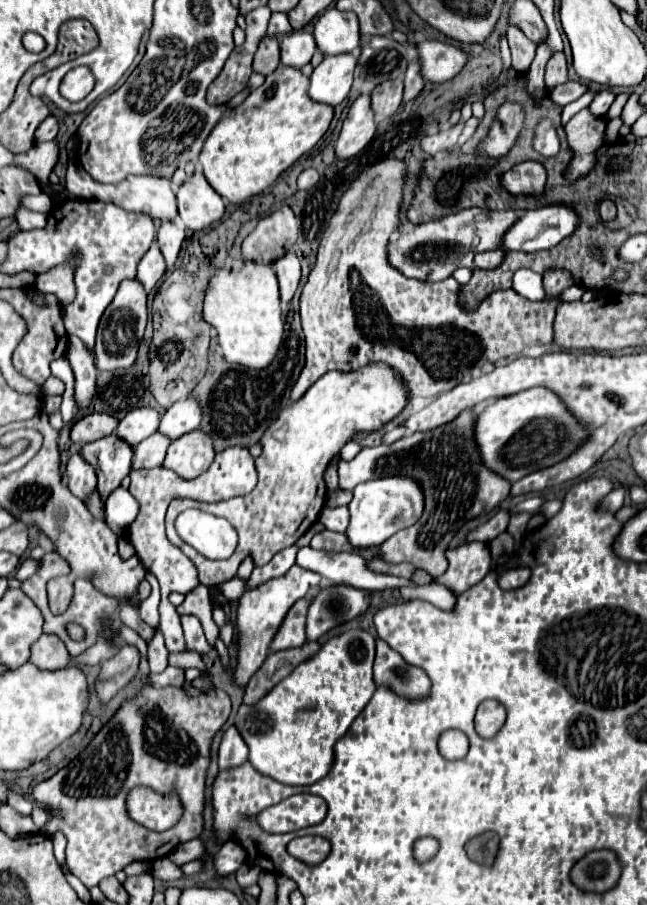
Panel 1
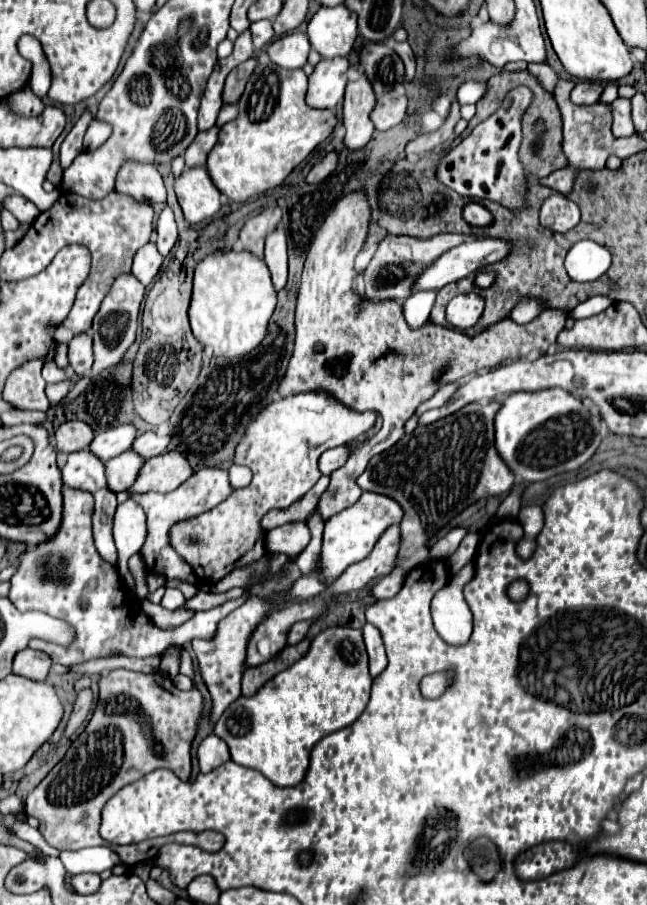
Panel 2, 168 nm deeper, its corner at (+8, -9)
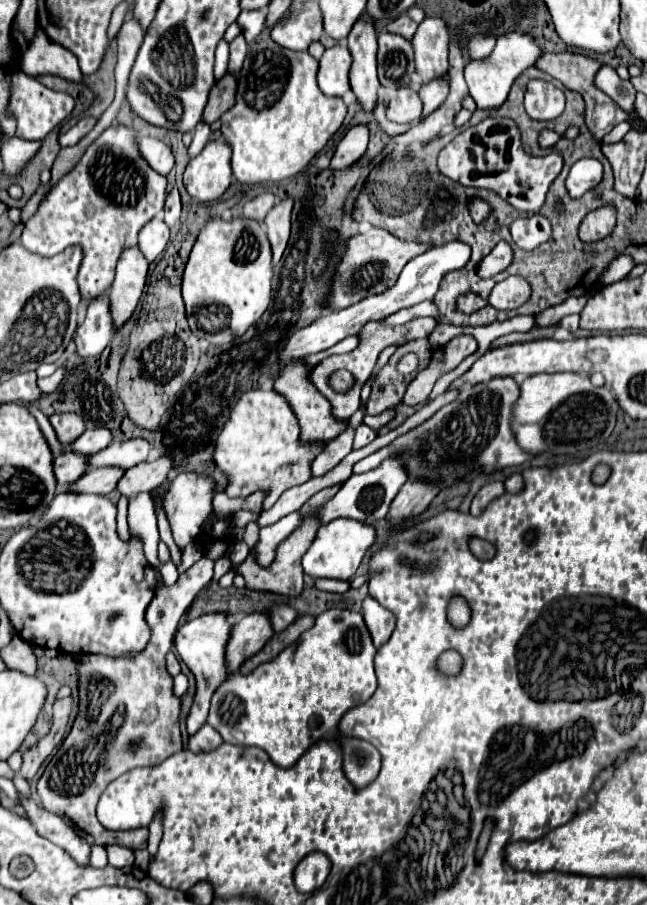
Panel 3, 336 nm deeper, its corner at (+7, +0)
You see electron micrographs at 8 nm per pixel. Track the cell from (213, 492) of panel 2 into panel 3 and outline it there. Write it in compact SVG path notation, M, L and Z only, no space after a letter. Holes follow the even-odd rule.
M180 472L174 478L166 480L162 486L156 486L152 490L152 498L162 504L172 528L174 542L180 550L184 550L184 546L188 546L188 542L192 542L192 538L196 538L204 530L206 522L212 518L214 492L216 492L216 482L212 482L212 478L204 478L204 474L192 474L192 472Z

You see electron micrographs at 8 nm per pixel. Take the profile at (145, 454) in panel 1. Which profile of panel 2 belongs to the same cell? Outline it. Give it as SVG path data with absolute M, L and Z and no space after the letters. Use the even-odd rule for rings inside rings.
M125 451L123 455L109 459L105 463L107 489L113 493L127 491L135 479L135 475L139 473L139 467L143 467L143 459L139 459L133 451Z

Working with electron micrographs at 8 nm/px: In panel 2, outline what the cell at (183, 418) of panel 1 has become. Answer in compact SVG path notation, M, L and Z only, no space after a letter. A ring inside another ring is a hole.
M147 431L133 441L131 451L135 451L139 457L143 457L147 461L155 455L161 455L167 449L169 441L171 441L169 435L157 435L155 431Z

